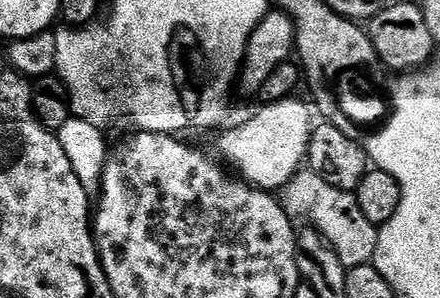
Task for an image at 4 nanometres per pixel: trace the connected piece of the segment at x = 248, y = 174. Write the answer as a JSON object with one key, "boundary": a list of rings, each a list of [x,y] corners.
{"boundary":[[[298,99],[262,104],[259,112],[251,120],[228,129],[218,140],[217,155],[231,169],[238,168],[234,169],[237,175],[246,183],[253,184],[255,188],[280,190],[303,167],[306,151],[310,145],[312,108],[307,101],[306,105],[304,101]]]}

